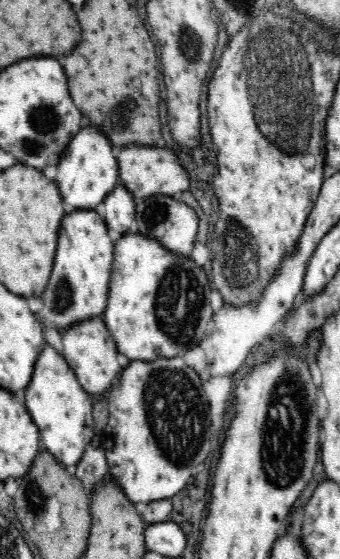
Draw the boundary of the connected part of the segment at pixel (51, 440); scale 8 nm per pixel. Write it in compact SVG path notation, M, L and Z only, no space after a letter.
M49 344L39 353L35 373L25 390L25 407L39 433L44 437L43 445L49 450L55 460L64 467L75 466L82 458L87 444L93 437L93 404L96 398L87 394L79 383L75 372L67 361Z

